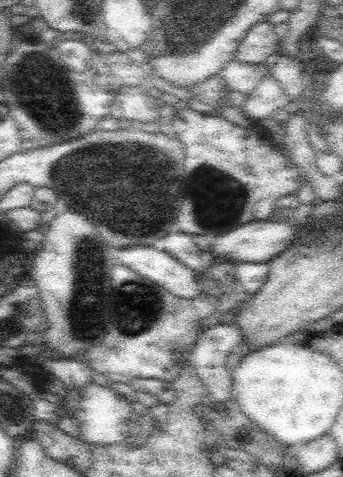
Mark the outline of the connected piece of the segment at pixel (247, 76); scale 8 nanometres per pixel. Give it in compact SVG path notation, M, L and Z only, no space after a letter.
M272 56L267 62L259 64L250 64L247 62L239 61L237 58L233 58L221 71L224 77L225 83L232 91L240 91L243 94L250 94L255 91L255 88L263 81L269 74L271 74L271 65L276 60L276 57Z

